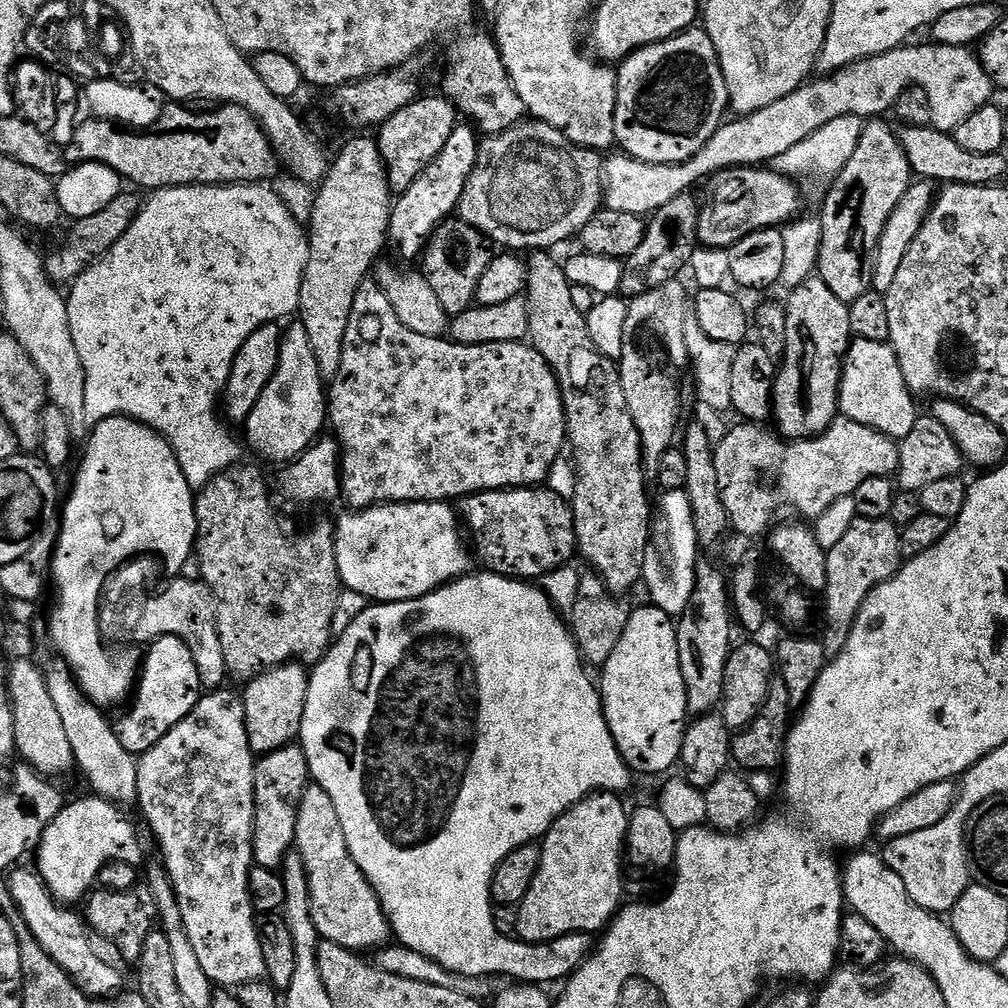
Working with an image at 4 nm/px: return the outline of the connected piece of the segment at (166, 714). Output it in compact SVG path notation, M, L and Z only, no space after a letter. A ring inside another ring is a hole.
M163 636L147 645L144 663L140 670L140 678L131 697L132 705L125 716L115 717L114 727L118 734L118 742L126 746L133 756L139 757L150 746L155 746L194 710L202 695L202 685L198 674L198 665L194 662L194 654L190 654L190 646L177 636Z

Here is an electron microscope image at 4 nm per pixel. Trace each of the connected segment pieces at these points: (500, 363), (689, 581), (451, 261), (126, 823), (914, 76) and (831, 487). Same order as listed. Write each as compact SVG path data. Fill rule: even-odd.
M366 282L356 292L354 310L350 310L350 326L346 326L346 342L342 346L342 366L330 382L327 389L327 419L331 431L340 442L340 491L342 500L352 510L373 508L376 504L417 504L423 500L456 502L475 492L489 492L499 488L530 488L540 486L547 481L554 462L561 459L568 439L568 423L564 413L560 383L554 370L538 354L538 350L528 342L498 342L486 346L466 346L454 344L451 339L435 336L426 338L426 334L414 334L394 314L390 298L375 283Z
M683 488L661 495L658 504L658 520L664 523L664 557L659 560L656 554L649 555L644 561L643 583L648 583L648 592L652 595L651 603L663 610L667 616L679 618L684 615L690 602L690 594L696 589L696 548L701 547L700 539L694 526L694 510L690 498Z
M449 218L432 231L422 253L422 261L424 260L422 275L426 278L426 282L430 282L434 295L438 297L438 302L442 302L449 317L473 307L478 282L482 282L482 274L486 274L493 255L489 241L465 220Z
M88 794L85 800L76 800L65 803L63 810L46 826L46 830L40 839L40 846L34 853L35 871L44 880L45 887L60 902L72 902L68 900L83 901L93 891L99 878L99 872L112 860L126 862L137 866L143 865L144 848L140 845L140 836L132 825L132 820L127 816L127 811L121 810L117 805L111 804L95 794Z
M927 43L901 46L888 53L888 80L896 90L913 86L926 90L932 111L931 127L952 134L958 126L962 126L962 122L966 122L966 118L970 118L970 114L982 110L982 106L990 103L994 85L981 66L979 55L971 47Z
M837 415L836 419L829 424L828 429L821 432L819 436L811 436L808 440L790 440L785 442L775 431L767 432L767 427L754 424L751 422L736 422L736 425L725 434L721 440L715 445L714 451L714 470L718 470L718 490L722 498L722 506L728 515L729 525L733 529L736 528L744 536L760 536L769 531L781 519L779 518L783 512L797 512L805 521L815 521L817 516L822 515L826 510L830 510L830 506L834 502L838 502L838 498L846 498L852 496L854 490L858 490L858 486L862 486L862 482L866 482L866 478L878 478L879 476L891 477L900 471L900 445L895 440L891 440L886 434L882 434L878 430L870 430L870 426L862 426L862 422L854 422L850 418Z

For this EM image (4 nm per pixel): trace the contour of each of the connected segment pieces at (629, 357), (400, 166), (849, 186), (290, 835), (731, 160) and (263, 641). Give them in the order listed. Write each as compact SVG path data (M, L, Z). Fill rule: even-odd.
M634 342L625 345L624 352L618 359L618 367L630 418L634 418L634 426L638 426L645 469L655 474L662 462L662 454L673 448L678 440L678 429L681 427L680 392L676 389L675 382L662 369L655 368L648 361L647 354Z
M440 94L426 96L398 110L394 118L381 124L378 129L378 143L388 175L388 185L396 194L414 186L416 179L436 161L438 154L442 154L442 146L446 146L458 123L457 110L447 98Z
M881 118L867 121L862 130L862 138L858 138L858 146L854 146L854 154L850 162L831 181L832 189L824 200L824 209L820 212L818 227L822 230L820 243L820 263L818 276L830 286L830 291L844 304L853 304L862 294L873 291L872 279L876 269L876 251L878 242L882 238L882 230L886 230L886 222L890 214L894 214L894 206L902 202L902 194L914 182L912 167L906 158L906 150L902 150L897 129L891 128Z
M293 742L257 759L252 823L252 859L255 867L273 870L284 867L284 859L293 851L296 843L298 806L309 783L308 759L299 743Z
M875 59L859 60L857 64L851 64L838 72L821 75L821 80L817 78L809 79L801 88L794 90L794 94L786 94L786 98L778 98L778 102L765 106L763 110L754 110L754 114L741 116L731 122L720 125L720 129L690 158L681 164L647 164L641 160L635 160L632 156L615 154L603 161L602 183L604 186L603 203L610 210L623 210L625 214L638 214L648 218L666 202L671 202L673 198L678 198L684 192L692 192L695 184L703 185L705 181L716 175L717 172L724 172L727 168L737 166L764 166L769 162L775 162L786 150L794 150L798 142L806 142L822 126L834 122L834 118L839 116L858 116L861 118L872 118L876 112L876 64Z
M246 464L228 469L227 472L217 476L207 488L199 489L196 496L196 546L194 549L195 559L200 562L200 579L216 595L216 625L222 642L222 654L226 658L226 666L233 677L241 676L241 681L244 682L252 680L255 676L261 676L269 668L277 668L279 664L289 662L299 662L305 666L319 664L321 658L330 651L330 645L334 640L332 623L342 591L336 565L336 530L333 521L320 520L309 532L288 532L287 522L280 520L275 506L268 501L268 484L264 481L263 474L254 465Z

